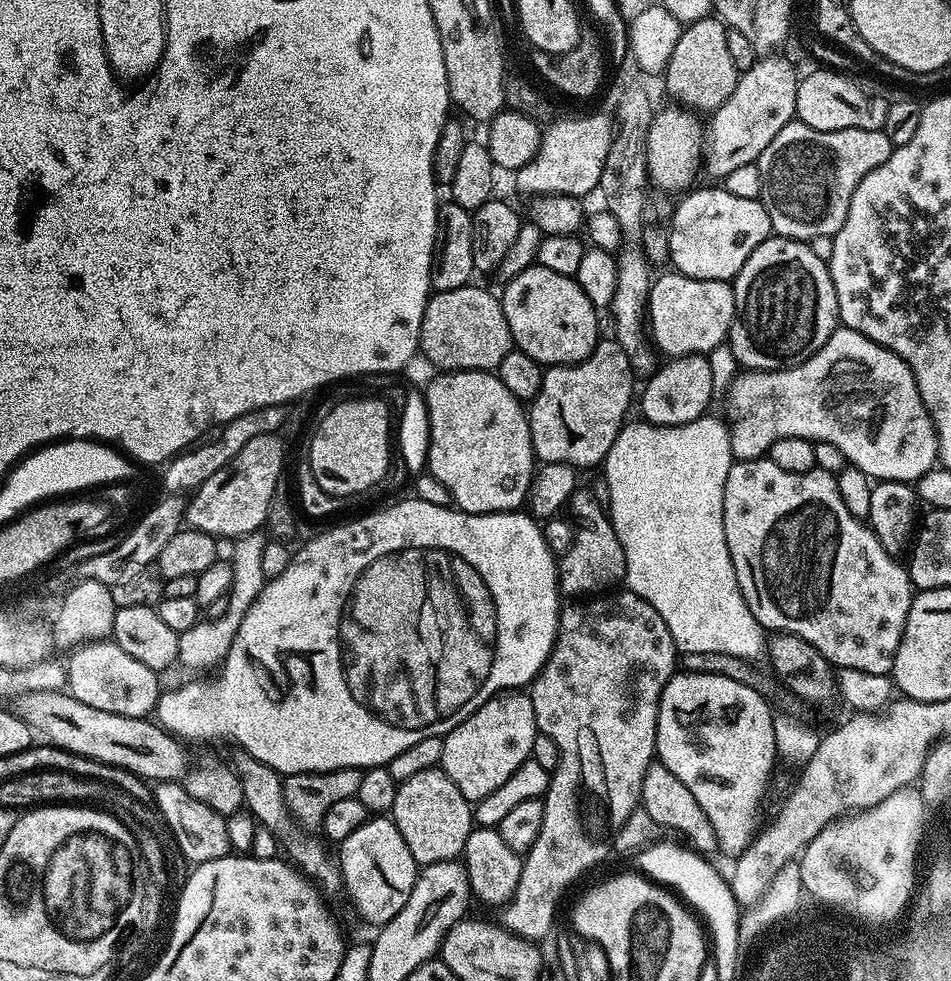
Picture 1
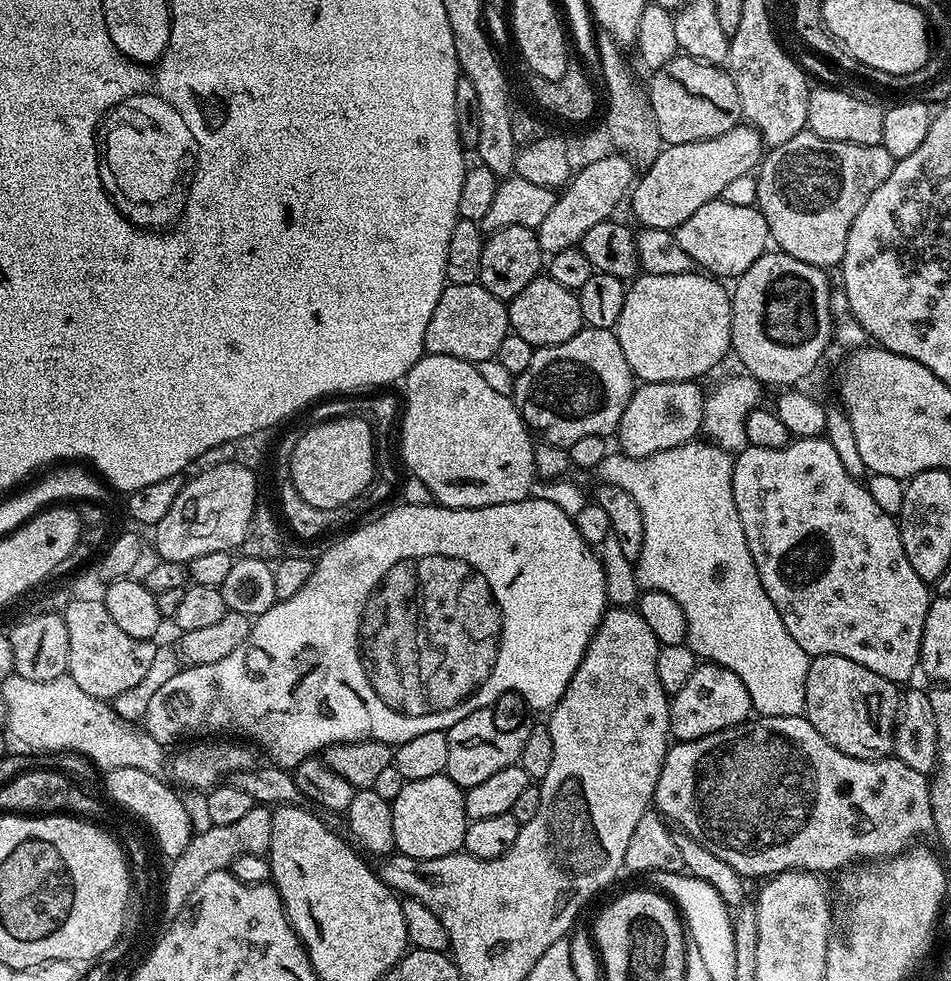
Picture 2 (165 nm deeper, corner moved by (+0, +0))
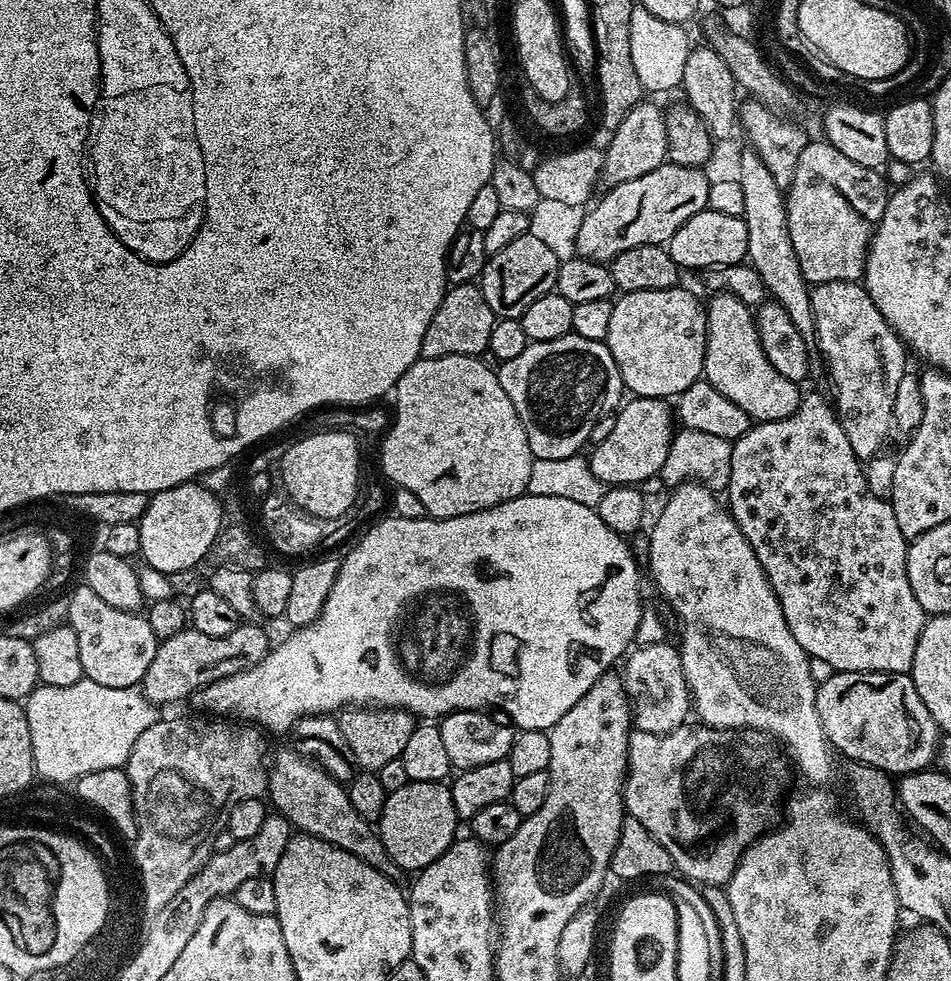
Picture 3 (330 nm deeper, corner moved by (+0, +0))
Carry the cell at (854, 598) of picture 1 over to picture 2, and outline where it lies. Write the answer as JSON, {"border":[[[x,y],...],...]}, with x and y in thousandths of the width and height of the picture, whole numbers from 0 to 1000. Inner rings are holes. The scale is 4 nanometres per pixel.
{"border":[[[853,444],[846,449],[837,446],[818,459],[790,455],[783,457],[773,466],[770,474],[770,503],[776,528],[780,528],[784,557],[789,557],[793,577],[797,577],[797,589],[801,589],[801,597],[805,606],[810,606],[810,614],[814,614],[831,650],[835,650],[835,654],[839,654],[839,659],[843,659],[843,663],[848,663],[851,670],[881,667],[885,671],[894,671],[894,675],[902,675],[902,679],[911,679],[911,683],[919,683],[919,687],[927,687],[927,691],[937,693],[943,699],[950,698],[950,693],[957,692],[959,688],[964,688],[970,642],[974,638],[974,626],[978,615],[977,596],[970,589],[965,589],[965,585],[961,585],[961,577],[957,577],[953,561],[948,561],[943,527],[927,520],[927,516],[923,516],[923,512],[919,512],[919,508],[913,503],[912,496],[890,481],[880,460],[871,448],[866,444]]]}

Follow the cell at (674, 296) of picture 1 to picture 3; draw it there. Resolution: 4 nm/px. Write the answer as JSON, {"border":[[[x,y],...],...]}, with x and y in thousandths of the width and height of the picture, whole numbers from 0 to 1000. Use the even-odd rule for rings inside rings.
{"border":[[[719,292],[700,296],[667,296],[647,303],[641,320],[641,336],[638,353],[646,361],[650,381],[654,381],[657,397],[666,405],[710,406],[721,399],[740,381],[740,362],[742,361],[742,324],[744,319],[738,306]]]}

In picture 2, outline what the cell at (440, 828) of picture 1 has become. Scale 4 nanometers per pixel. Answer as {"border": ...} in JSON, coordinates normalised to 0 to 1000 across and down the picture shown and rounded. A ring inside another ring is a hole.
{"border":[[[469,789],[456,793],[440,793],[425,798],[419,813],[410,817],[414,834],[415,867],[427,871],[431,875],[465,875],[469,871],[485,867],[494,839],[488,821],[488,809],[489,804],[483,803]]]}

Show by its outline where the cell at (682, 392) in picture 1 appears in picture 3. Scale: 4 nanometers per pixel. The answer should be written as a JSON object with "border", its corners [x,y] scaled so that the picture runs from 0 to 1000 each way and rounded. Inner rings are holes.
{"border":[[[670,404],[660,406],[653,411],[650,419],[647,421],[648,429],[646,430],[646,438],[641,438],[638,446],[633,446],[633,451],[629,451],[621,458],[623,465],[617,466],[617,471],[625,486],[631,488],[638,495],[647,495],[650,493],[664,493],[666,495],[676,494],[676,489],[693,486],[696,475],[702,466],[702,460],[707,454],[709,443],[709,416],[701,407],[698,406],[679,406],[678,404]]]}

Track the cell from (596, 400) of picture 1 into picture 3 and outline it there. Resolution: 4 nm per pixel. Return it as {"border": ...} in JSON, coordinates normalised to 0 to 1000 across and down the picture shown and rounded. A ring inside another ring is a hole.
{"border":[[[605,340],[578,349],[556,349],[545,365],[525,372],[524,382],[532,406],[540,410],[540,418],[545,418],[545,426],[549,426],[559,464],[566,468],[607,464],[610,456],[619,452],[618,443],[625,438],[625,430],[645,423],[658,400],[638,350]]]}

